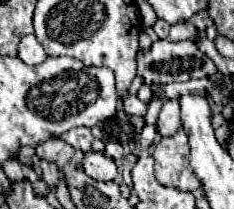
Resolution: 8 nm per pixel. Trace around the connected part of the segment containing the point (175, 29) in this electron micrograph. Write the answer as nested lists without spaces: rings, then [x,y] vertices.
[[[175,23],[171,25],[171,33],[169,33],[169,41],[183,41],[183,39],[191,39],[197,41],[197,27],[193,23]]]

